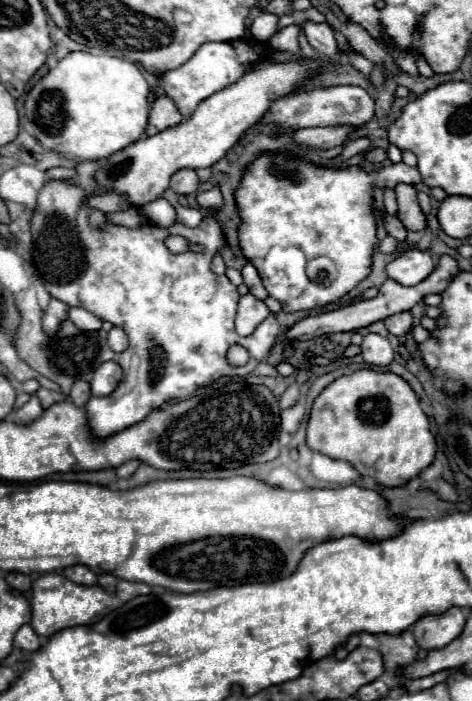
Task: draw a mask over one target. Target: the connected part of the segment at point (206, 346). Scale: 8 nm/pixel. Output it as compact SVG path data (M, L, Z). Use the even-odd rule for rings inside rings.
M52 179L38 193L38 201L30 219L30 231L34 243L34 265L44 281L46 291L70 307L82 307L94 313L100 321L108 321L114 327L124 329L130 337L130 347L116 359L124 371L120 385L108 397L92 397L86 403L90 429L98 439L110 437L130 425L140 423L150 411L162 407L166 401L190 397L198 387L204 387L210 381L226 375L248 375L262 359L268 357L272 345L276 343L276 337L280 335L280 323L274 315L268 315L252 335L240 337L236 333L234 319L240 295L224 275L216 275L210 269L212 257L226 243L220 223L212 219L212 215L194 229L182 223L172 223L170 227L160 227L154 223L146 223L142 227L122 227L110 223L108 219L102 229L94 229L88 223L90 213L92 209L86 205L84 189L76 181ZM168 235L182 235L192 243L202 245L204 251L172 255L164 245L164 239ZM234 343L240 343L250 353L250 361L244 367L230 367L226 361L226 351Z

